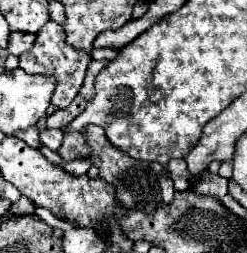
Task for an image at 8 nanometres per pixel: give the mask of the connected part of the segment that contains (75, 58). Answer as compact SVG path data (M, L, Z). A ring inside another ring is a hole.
M50 20L36 34L36 42L34 42L32 50L28 50L28 52L24 52L20 56L20 68L26 70L26 72L30 72L30 74L42 74L42 76L54 78L56 80L56 90L54 90L54 96L52 96L50 104L54 104L56 108L68 108L72 104L72 100L76 98L80 86L82 86L84 72L86 72L90 60L92 58L88 56L88 52L70 46L66 42L66 34L64 34L62 26Z

